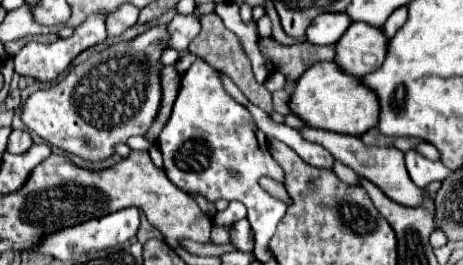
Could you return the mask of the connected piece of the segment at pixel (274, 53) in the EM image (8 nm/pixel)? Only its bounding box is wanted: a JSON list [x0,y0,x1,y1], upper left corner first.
[261,38,335,84]

